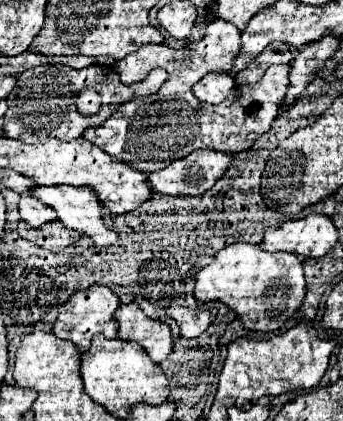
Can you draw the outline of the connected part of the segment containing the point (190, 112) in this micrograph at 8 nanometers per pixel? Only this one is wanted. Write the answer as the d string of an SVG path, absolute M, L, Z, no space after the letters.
M223 19L211 21L203 39L189 43L183 49L173 49L169 45L139 47L135 53L115 63L121 83L131 85L143 81L157 67L167 71L167 81L161 85L157 95L125 103L117 117L109 117L103 125L87 129L81 137L121 161L143 165L137 167L143 173L153 173L161 169L157 163L183 159L201 147L211 147L223 153L241 153L251 149L257 137L267 133L273 119L277 117L279 105L289 85L289 65L273 65L265 71L259 83L233 87L231 97L219 105L199 105L199 99L193 95L193 85L203 75L211 71L229 73L229 67L233 67L233 55L237 55L237 51L241 51L241 31Z

